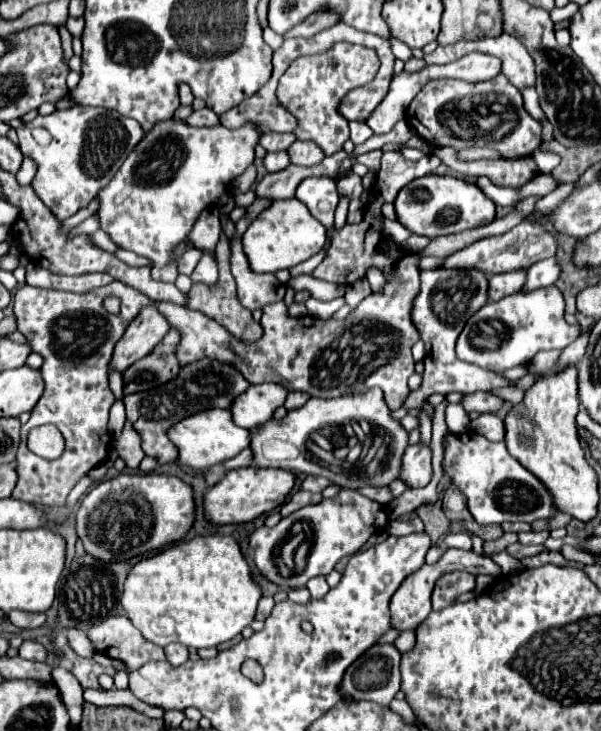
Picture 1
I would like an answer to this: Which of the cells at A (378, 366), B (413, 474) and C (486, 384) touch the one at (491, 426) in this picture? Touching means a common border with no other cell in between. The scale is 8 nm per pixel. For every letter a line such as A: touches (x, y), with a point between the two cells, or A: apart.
A: apart
B: apart
C: apart

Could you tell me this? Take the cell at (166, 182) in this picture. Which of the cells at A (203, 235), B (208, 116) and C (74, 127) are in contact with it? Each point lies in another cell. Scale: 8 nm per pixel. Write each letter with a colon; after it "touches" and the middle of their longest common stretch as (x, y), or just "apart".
A: touches (198, 217)
B: touches (200, 126)
C: touches (121, 164)

